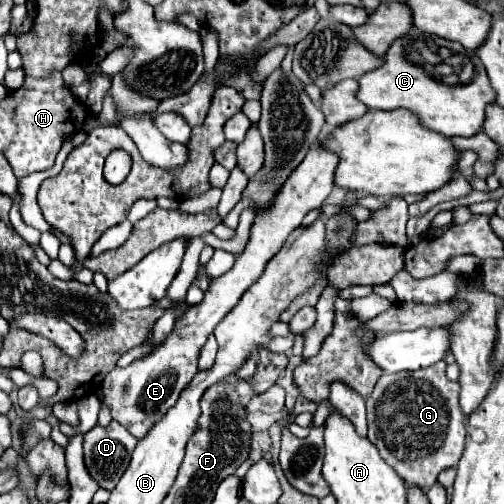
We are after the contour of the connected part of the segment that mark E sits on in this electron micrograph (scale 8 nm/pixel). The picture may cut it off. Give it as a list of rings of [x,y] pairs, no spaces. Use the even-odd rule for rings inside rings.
[[[311,146],[305,160],[289,174],[287,182],[279,188],[273,202],[267,208],[257,210],[257,220],[251,226],[249,240],[239,256],[235,256],[235,264],[223,276],[217,276],[209,282],[205,298],[199,304],[187,306],[181,318],[175,322],[173,330],[165,336],[155,350],[125,368],[115,366],[101,382],[101,406],[111,410],[111,418],[123,424],[127,430],[135,432],[137,438],[143,438],[149,428],[163,418],[163,414],[177,402],[181,390],[197,372],[199,350],[203,348],[207,336],[215,330],[215,326],[229,314],[231,308],[239,302],[243,292],[263,274],[267,262],[279,252],[285,244],[287,236],[301,226],[303,216],[309,210],[321,208],[327,196],[333,190],[333,172],[337,168],[337,154],[323,150],[321,146]]]

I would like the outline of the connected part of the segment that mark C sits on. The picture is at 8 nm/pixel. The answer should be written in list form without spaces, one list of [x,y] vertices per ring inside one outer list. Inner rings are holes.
[[[417,28],[399,36],[383,56],[383,66],[363,74],[359,80],[357,98],[371,110],[393,110],[407,108],[421,118],[425,128],[439,132],[443,136],[473,136],[481,130],[485,118],[485,106],[495,100],[495,92],[489,86],[487,74],[475,52],[465,50],[457,42],[443,40],[439,36],[429,36]],[[473,62],[471,82],[467,84],[445,84],[435,78],[435,66],[447,64],[459,76],[465,64]]]

